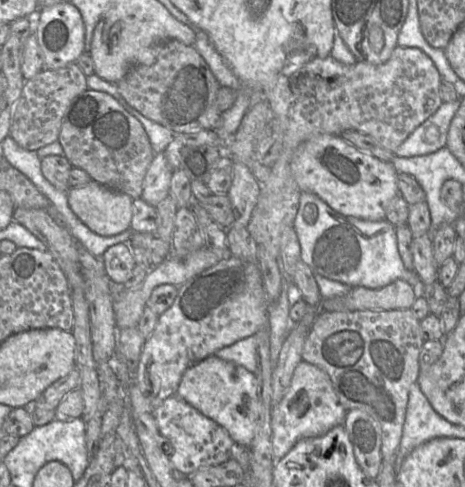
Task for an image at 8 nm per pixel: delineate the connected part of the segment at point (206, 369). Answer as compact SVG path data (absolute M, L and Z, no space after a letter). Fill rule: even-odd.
M214 354L184 372L176 395L225 428L236 444L246 448L251 445L260 427L260 402L255 373Z

